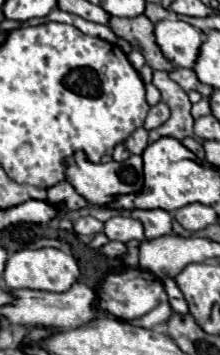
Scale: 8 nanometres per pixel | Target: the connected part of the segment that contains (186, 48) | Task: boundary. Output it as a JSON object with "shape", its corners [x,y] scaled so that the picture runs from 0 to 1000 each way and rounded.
{"shape":[[[741,54],[705,70],[705,104],[741,155],[805,189],[886,189],[886,161],[905,161],[905,127],[923,121],[923,93],[841,59]]]}

